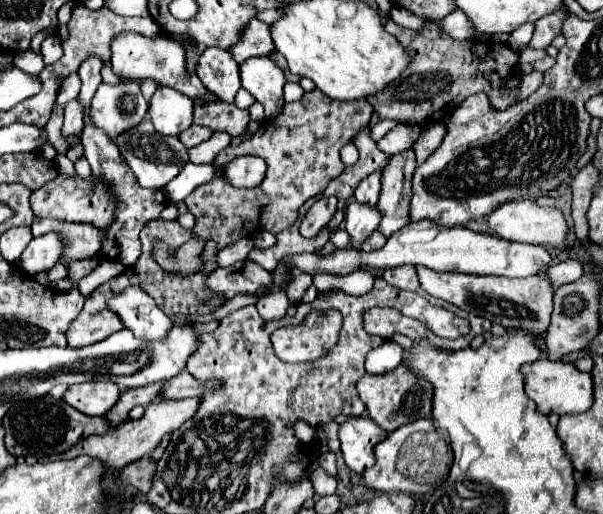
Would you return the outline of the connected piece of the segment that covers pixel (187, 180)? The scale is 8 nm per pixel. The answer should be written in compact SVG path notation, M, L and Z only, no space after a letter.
M186 162L180 170L180 174L168 182L166 190L168 190L168 196L172 202L182 202L196 186L212 180L212 174L214 174L214 166L212 164L192 164L192 162Z

